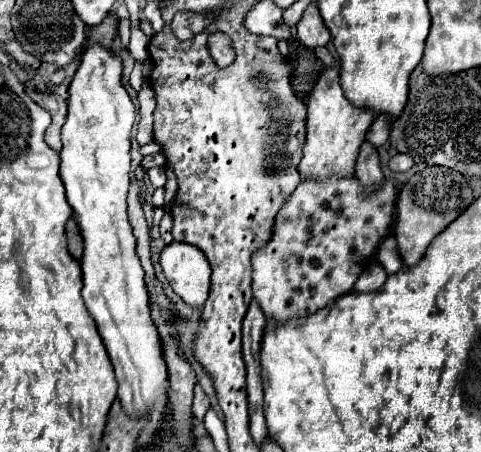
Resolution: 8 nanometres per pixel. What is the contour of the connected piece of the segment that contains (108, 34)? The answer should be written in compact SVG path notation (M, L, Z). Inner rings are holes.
M106 16L98 26L92 26L88 30L88 40L86 40L86 44L80 46L78 54L82 54L92 44L100 44L106 50L112 50L112 44L114 44L114 38L116 38L116 30L118 30L118 18L116 16Z

